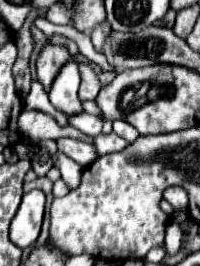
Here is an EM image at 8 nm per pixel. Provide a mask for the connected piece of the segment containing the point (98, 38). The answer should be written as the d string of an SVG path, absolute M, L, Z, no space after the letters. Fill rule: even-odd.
M104 22L104 24L98 26L98 28L94 28L94 32L92 32L92 42L94 42L94 48L96 48L98 52L102 50L102 44L104 44L106 34L110 34L110 24L108 24L108 22Z

